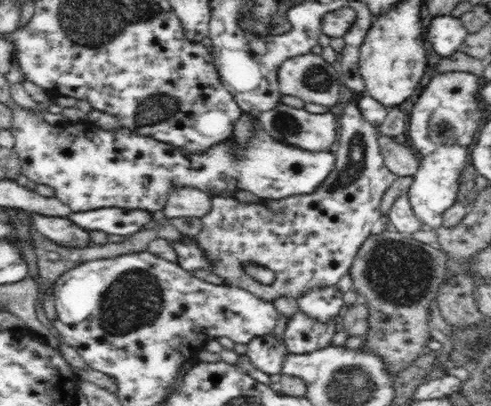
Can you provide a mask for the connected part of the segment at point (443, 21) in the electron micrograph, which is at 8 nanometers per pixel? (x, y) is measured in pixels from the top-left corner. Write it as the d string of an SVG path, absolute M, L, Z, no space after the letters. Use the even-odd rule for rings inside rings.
M450 15L433 17L427 29L426 41L441 57L454 54L469 33L460 18Z

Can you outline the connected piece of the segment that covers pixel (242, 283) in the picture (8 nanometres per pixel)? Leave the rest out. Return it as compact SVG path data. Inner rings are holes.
M353 99L346 104L340 116L338 150L335 153L334 170L312 194L294 195L280 200L264 199L259 203L244 203L233 196L212 196L208 214L202 216L202 230L195 236L202 247L212 272L225 278L226 285L244 288L262 300L272 302L282 295L297 300L310 289L327 287L337 282L349 272L359 248L372 235L372 226L381 218L380 200L382 195L397 178L384 166L384 158L378 143L378 130L362 115ZM245 264L260 265L274 271L275 279L270 284L254 280L245 271Z

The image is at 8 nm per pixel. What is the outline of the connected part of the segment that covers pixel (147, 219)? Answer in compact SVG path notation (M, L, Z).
M102 208L70 214L68 220L86 230L102 230L116 236L132 236L153 220L153 214L146 210L123 210Z

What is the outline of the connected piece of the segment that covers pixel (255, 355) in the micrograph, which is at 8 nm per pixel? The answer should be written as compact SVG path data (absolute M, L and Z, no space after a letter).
M273 333L253 338L247 342L247 356L256 369L271 374L281 374L284 360L289 351L284 341L278 340Z

